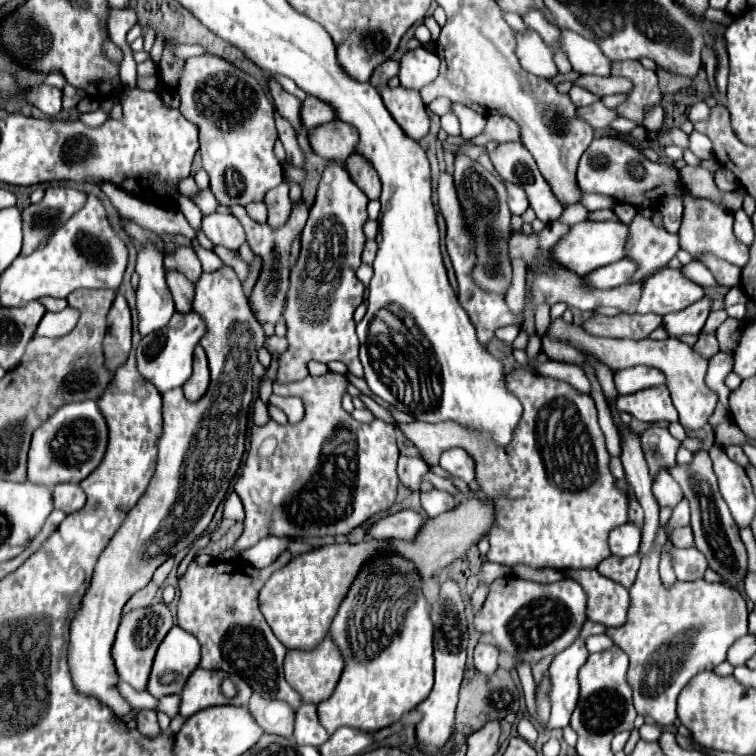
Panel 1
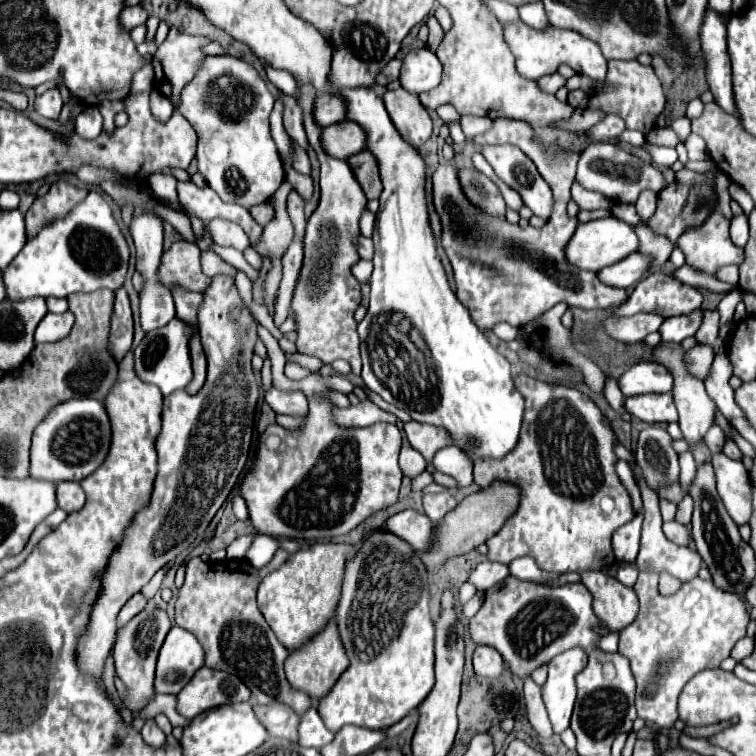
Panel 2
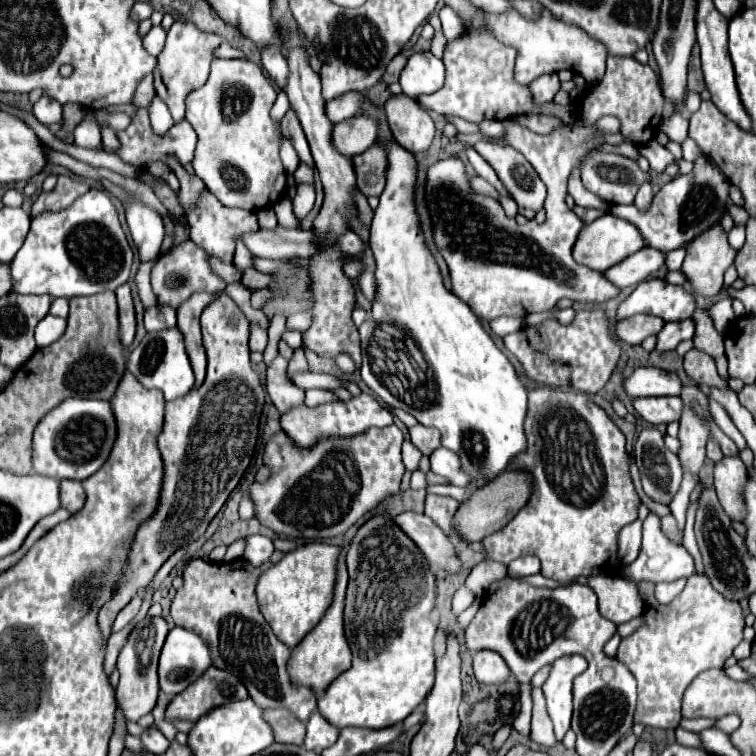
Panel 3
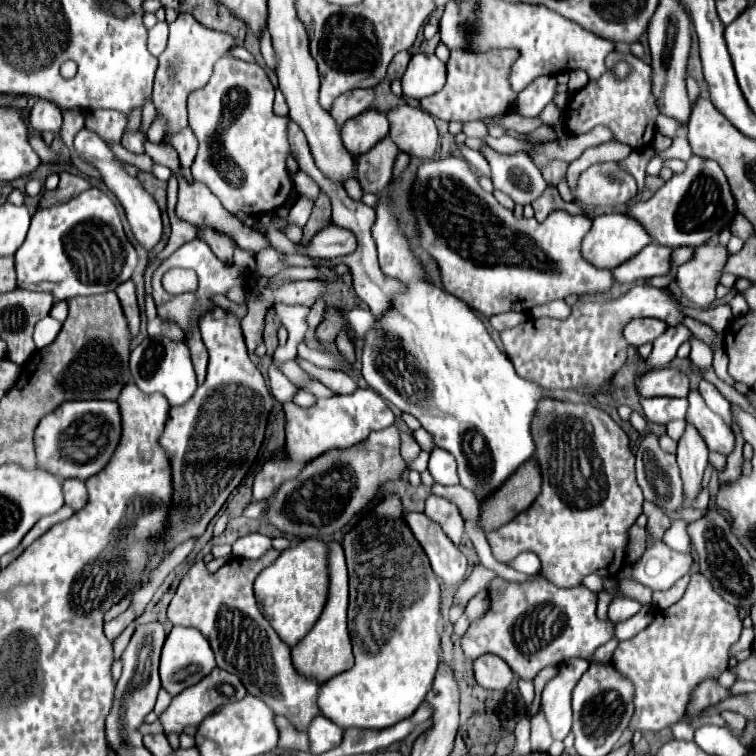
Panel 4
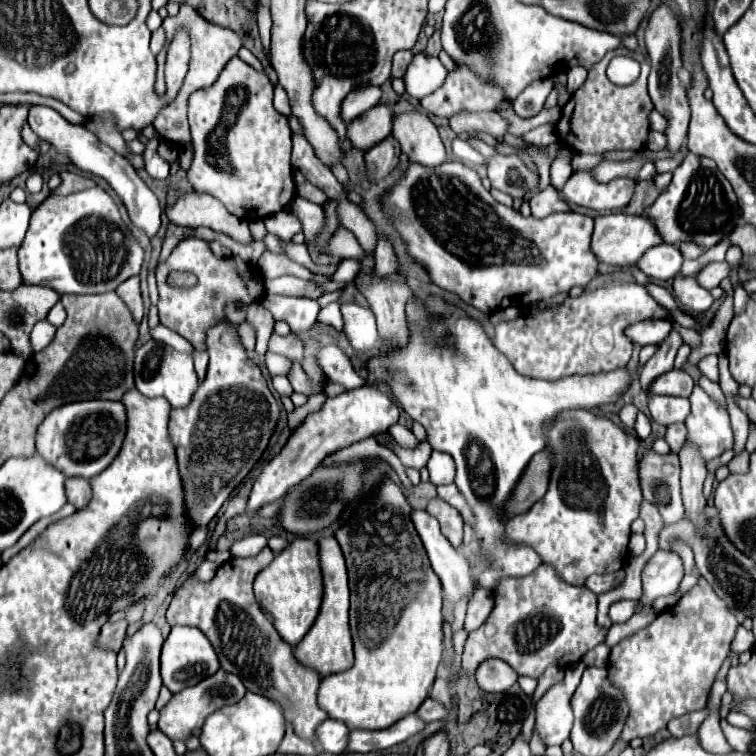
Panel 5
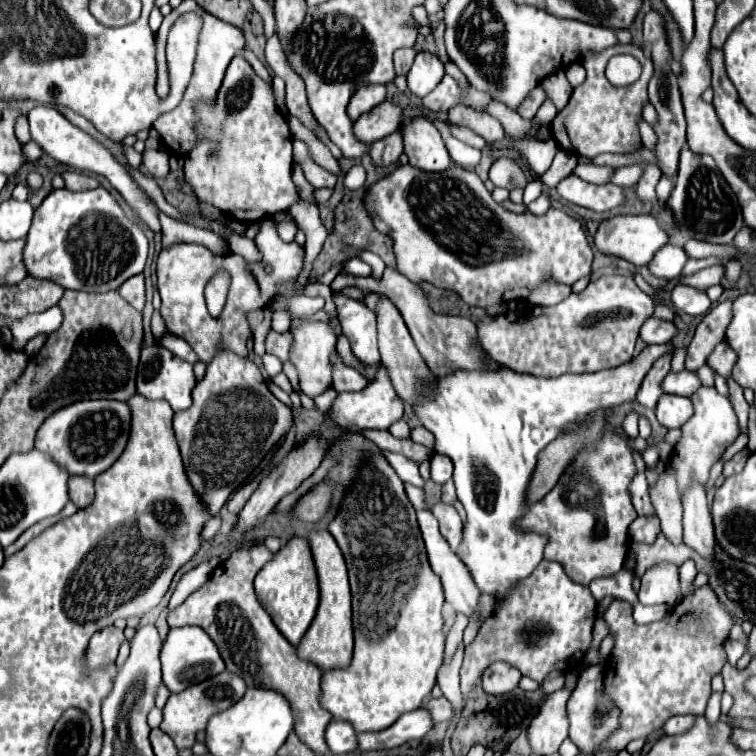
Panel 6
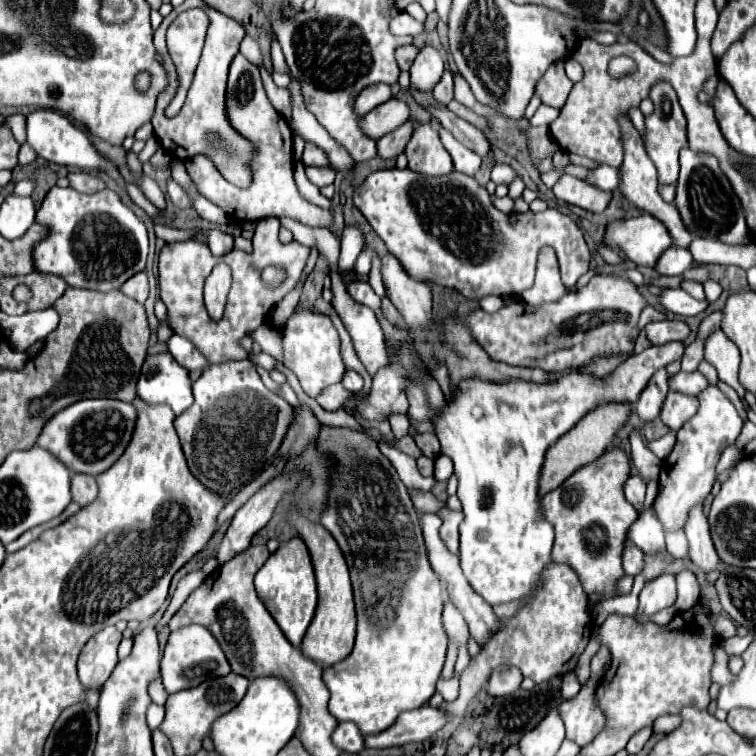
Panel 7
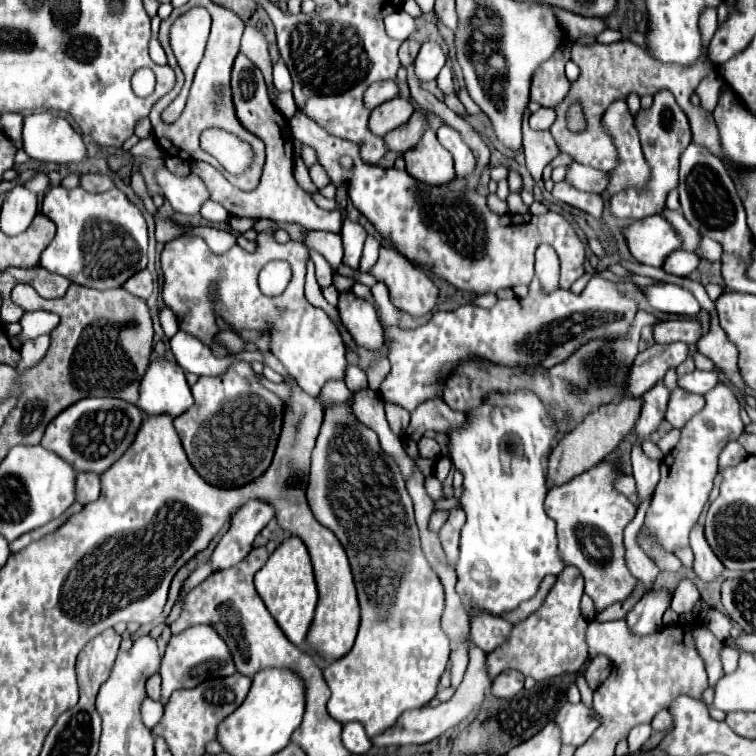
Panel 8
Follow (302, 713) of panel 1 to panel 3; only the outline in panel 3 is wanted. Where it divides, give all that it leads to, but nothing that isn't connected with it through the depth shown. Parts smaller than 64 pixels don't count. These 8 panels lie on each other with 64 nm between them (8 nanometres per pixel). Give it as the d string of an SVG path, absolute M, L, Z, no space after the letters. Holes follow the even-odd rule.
M314 712L310 716L310 720L306 722L306 740L304 740L304 748L312 750L312 752L322 752L324 748L332 746L340 736L340 730L332 724L328 724L328 720L324 720L320 716L320 712Z

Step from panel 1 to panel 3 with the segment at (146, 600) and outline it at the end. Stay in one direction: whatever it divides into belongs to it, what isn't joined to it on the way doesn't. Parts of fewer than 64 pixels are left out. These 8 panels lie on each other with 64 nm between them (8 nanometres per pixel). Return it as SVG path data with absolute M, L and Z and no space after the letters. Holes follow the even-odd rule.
M132 598L132 602L116 616L116 620L114 620L114 624L112 624L112 632L118 632L118 630L122 630L136 614L138 614L138 610L140 610L140 604L142 604L142 600L140 598Z

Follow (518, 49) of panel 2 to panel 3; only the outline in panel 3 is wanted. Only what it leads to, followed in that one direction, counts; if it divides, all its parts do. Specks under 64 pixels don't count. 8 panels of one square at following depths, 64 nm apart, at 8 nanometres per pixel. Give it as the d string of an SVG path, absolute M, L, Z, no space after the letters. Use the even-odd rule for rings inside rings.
M542 8L538 18L528 18L520 14L518 10L508 10L502 14L494 14L488 10L480 10L480 12L482 12L482 22L488 28L488 32L498 42L518 50L514 80L520 86L528 86L538 76L560 72L560 70L578 72L590 84L596 84L602 80L604 70L606 70L606 56L608 56L606 46L600 40L590 38L582 28L574 24L564 24L550 10Z

